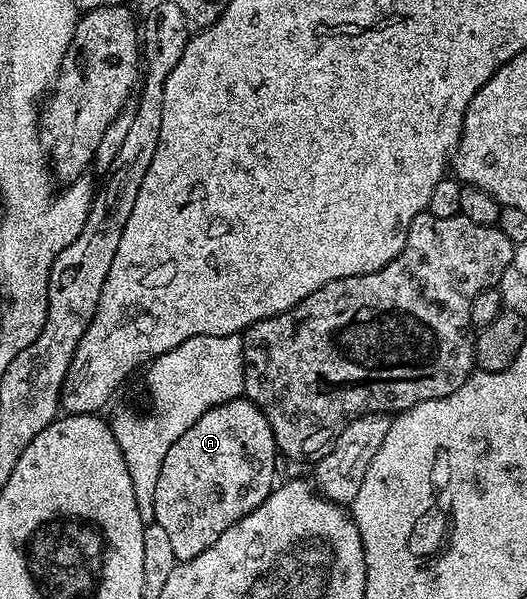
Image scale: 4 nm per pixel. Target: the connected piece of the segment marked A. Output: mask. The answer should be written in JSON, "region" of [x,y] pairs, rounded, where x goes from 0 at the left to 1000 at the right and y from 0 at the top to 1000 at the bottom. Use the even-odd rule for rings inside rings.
{"region":[[[463,663],[435,666],[393,683],[393,689],[385,689],[385,696],[378,696],[378,703],[370,703],[370,710],[362,710],[362,716],[355,716],[324,750],[317,750],[317,763],[309,763],[309,783],[302,783],[302,803],[294,810],[290,863],[315,886],[338,940],[378,930],[378,923],[408,910],[438,876],[507,836],[522,811],[518,798],[526,793],[526,766],[526,738],[507,696],[499,696],[495,684]]]}

